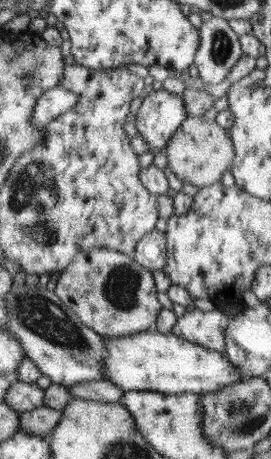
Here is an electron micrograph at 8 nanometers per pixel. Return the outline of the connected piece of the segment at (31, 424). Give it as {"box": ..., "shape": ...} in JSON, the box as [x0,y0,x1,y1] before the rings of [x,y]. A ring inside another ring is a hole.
{"box":[19,405,62,439],"shape":[[[45,405],[28,412],[20,412],[19,431],[49,439],[62,418],[62,410]]]}

